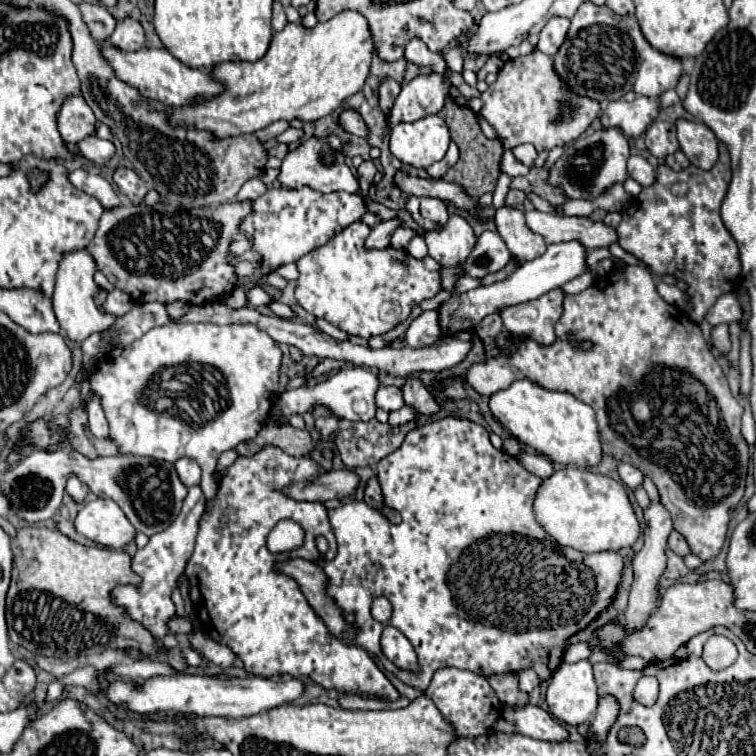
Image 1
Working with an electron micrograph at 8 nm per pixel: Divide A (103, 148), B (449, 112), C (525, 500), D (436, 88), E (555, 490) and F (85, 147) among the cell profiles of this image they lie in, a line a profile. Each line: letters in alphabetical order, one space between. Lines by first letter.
A F
B
C
D
E

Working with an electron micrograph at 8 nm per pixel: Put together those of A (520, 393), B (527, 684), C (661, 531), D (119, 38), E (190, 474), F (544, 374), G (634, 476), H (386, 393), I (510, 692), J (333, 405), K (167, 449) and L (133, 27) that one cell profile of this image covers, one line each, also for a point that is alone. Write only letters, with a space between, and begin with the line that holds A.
A
B
C
D L
E
F
G
H
I
J
K

